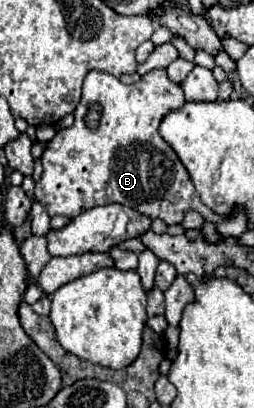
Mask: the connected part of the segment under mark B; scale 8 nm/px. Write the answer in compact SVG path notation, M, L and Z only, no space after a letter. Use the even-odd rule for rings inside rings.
M90 70L82 84L78 108L74 110L74 124L60 128L40 158L42 178L34 190L36 200L50 216L66 218L74 218L94 206L118 202L144 216L160 218L168 226L180 224L190 210L200 212L212 224L226 220L226 216L216 214L200 202L180 158L158 134L162 118L182 104L184 92L168 80L166 70L152 70L136 84L124 84L108 72ZM92 102L100 102L102 106L102 120L94 130L84 124Z

